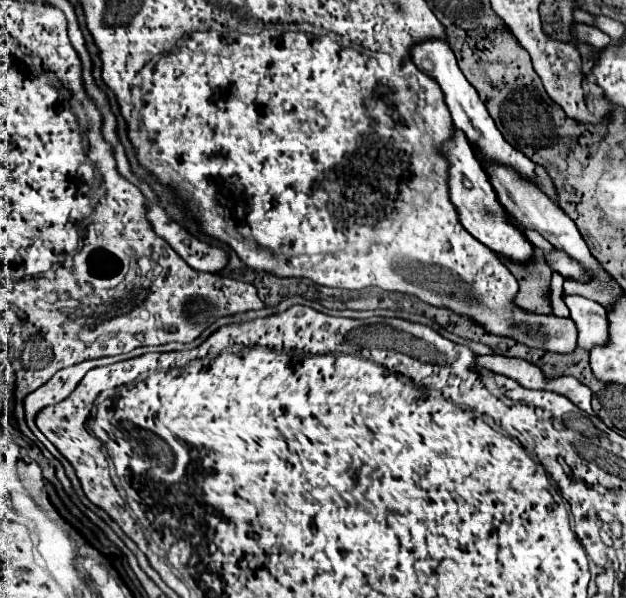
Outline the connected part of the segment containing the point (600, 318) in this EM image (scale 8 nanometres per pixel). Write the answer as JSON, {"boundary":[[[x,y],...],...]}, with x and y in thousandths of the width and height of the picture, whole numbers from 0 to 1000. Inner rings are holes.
{"boundary":[[[903,493],[899,503],[912,520],[912,533],[925,554],[925,580],[944,587],[944,580],[957,580],[970,574],[970,517],[944,500],[931,500],[928,493]]]}

